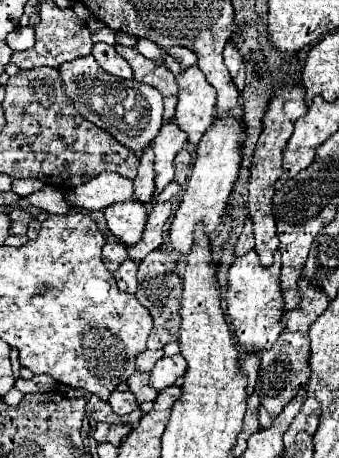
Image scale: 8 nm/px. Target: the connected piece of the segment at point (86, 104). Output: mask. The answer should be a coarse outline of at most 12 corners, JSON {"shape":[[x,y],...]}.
{"shape":[[92,56],[62,64],[78,112],[142,156],[164,96],[106,74]]}

